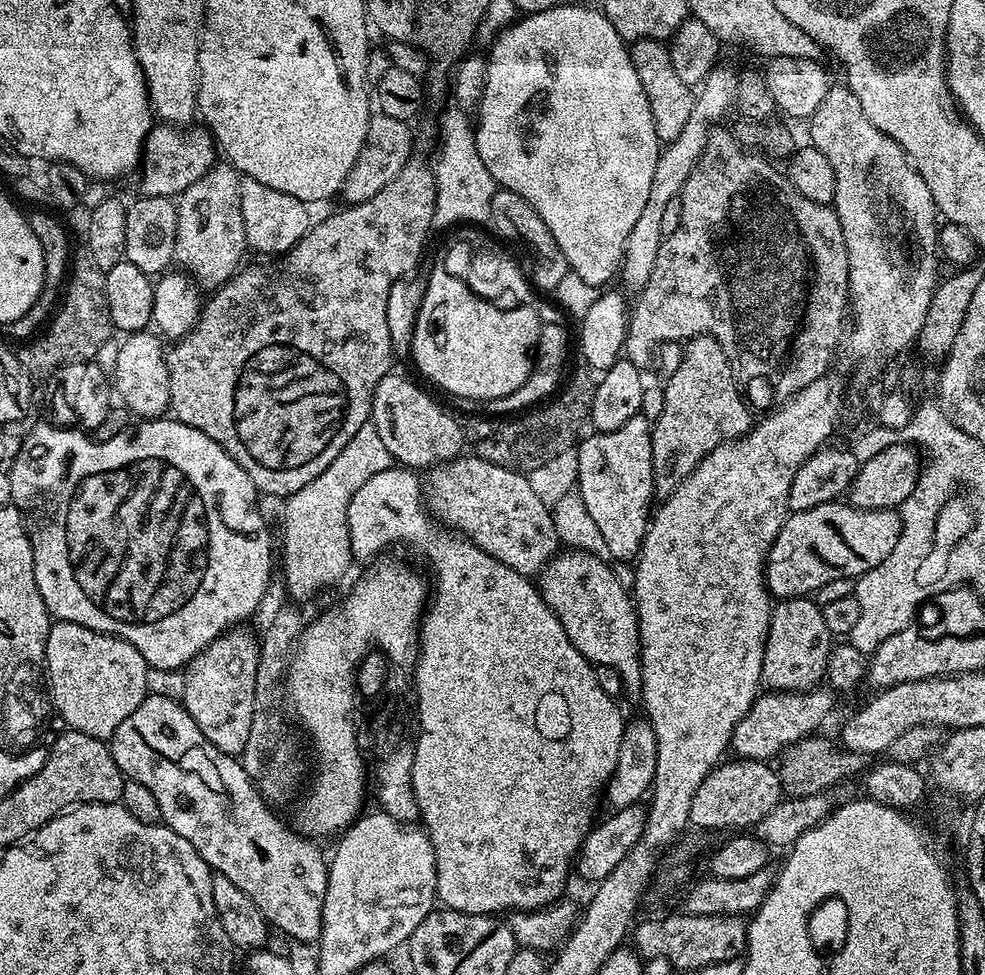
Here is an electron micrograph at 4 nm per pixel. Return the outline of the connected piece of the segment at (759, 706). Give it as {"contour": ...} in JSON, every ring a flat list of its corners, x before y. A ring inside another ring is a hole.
{"contour":[[817,686,810,692,765,691,757,695,750,710,742,718,742,722,736,724,730,745,731,751,741,760,768,762,773,759,771,756,779,757,792,744,806,739,819,729,816,727,831,714,832,707,836,704,835,698,837,699,824,686]]}

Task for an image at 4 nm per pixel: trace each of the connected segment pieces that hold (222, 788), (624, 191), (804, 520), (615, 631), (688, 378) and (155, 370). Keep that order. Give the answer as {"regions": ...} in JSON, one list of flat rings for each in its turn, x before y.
{"regions":[[[149,693,142,706,118,726,108,745,120,772,127,779,142,783,158,799,164,826,186,838,186,842,198,850,213,873,229,878,230,882,246,893,269,925,300,942,315,943,319,939,329,861,312,845,315,843,311,839,293,827,287,828,272,813,275,811,245,774,243,763,211,744,206,734,198,730,194,718,190,718,183,703]],[[561,2,557,8,545,12,533,12,517,19,508,25,495,40,491,41,492,53,487,53,488,73,486,74,486,90,482,94,482,102,478,109,480,124,475,125,478,154,482,154,482,162,486,162,486,170,490,170,500,188,508,188,512,192,522,194,538,214,542,214,542,222,554,234,554,242,562,250,570,272,582,278,596,289,603,289,607,280,616,280,624,259,626,238,630,238,630,230,634,230,634,222,638,222,638,214,642,214,642,206,646,206,650,195,650,184,654,177,655,164,659,160,662,145,654,130,654,114,650,114,650,102,646,98,646,90,642,90,642,82,638,82,638,70,634,70,634,62,629,45,614,30,614,26,604,16,599,7,583,8,580,4]],[[833,502,831,504,823,504,822,506,814,506,810,510,802,510,789,515,784,521,782,530,778,530,778,538,774,538,774,542,768,551,768,558,764,565,764,582,768,586,768,591,777,601,792,600,796,596,811,597,822,586,826,586,826,582,834,582,838,578,859,578,864,576,870,570,874,570,874,566,878,566,882,562,886,562,886,558,890,558,890,550,894,550,894,546,898,546,898,538,900,537,900,514,899,511,887,508,886,510,862,510,861,508,853,508,848,502]],[[577,550,564,553,554,557,541,573,542,582,538,584,541,596,562,622,575,649,595,667,610,667,619,673,623,693,638,698,642,684,641,644,633,597,629,591,627,594,603,557]],[[694,336,683,345,683,349,684,357,678,370,674,370,667,377,664,401,661,402,660,413,657,414,656,420,654,416,652,424,652,473,655,491,660,494,673,492,700,465,702,458,706,458,727,440,745,436,754,423,754,416,748,413,749,405,742,395,741,385,736,383,730,362,714,337]],[[152,330,133,332,120,344,116,352,116,392,120,395,119,403,127,408,136,418,160,418,170,408,170,374,168,373,168,357,165,345,160,345,161,337]]]}

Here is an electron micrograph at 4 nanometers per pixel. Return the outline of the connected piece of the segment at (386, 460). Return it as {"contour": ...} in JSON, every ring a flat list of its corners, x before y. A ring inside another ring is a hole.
{"contour":[[369,422,362,426,362,430,358,430,358,434,354,434,354,438,350,438,350,442,346,442,346,446,342,450,342,454,338,454,338,458,334,458,334,462,330,462,330,466,326,466,326,470,322,474,318,474,318,478,314,478,314,482,306,482,306,486,302,486,302,490,298,490,293,496,287,497,283,501,284,504,284,584,288,587,288,592,296,600,308,600,311,596,316,596,320,592,320,588,324,588,327,584,332,584,335,580,340,580,348,572,348,567,354,564,352,547,350,546,350,534,348,533,348,511,350,510,350,498,354,498,354,494,358,494,358,490,362,490,362,486,366,486,366,482,370,482,370,478,374,478,374,474,382,474,382,470,393,467,394,461,390,450,386,450,386,445,382,442,382,437,378,434,378,430,374,430,374,426]]}

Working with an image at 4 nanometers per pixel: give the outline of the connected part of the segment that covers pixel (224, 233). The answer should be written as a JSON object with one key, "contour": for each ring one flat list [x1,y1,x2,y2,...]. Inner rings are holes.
{"contour":[[218,162,194,185,180,193,176,200,178,237,175,238,173,259,208,290,218,288,239,271,240,260,248,248,242,215,241,179,231,164]]}

